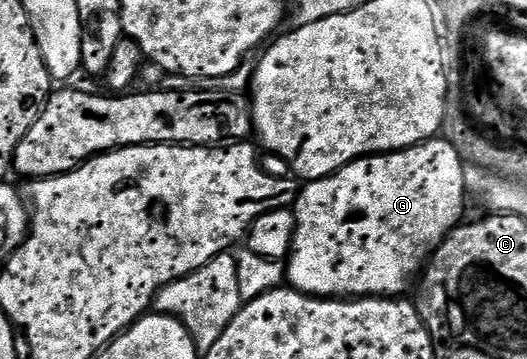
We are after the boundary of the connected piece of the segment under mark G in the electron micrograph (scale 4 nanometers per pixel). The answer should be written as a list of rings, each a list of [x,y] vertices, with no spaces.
[[[433,138],[416,144],[413,148],[402,148],[399,152],[385,152],[375,156],[364,156],[361,160],[350,162],[344,168],[339,168],[333,176],[327,176],[321,180],[309,180],[300,189],[300,195],[296,197],[294,215],[296,217],[296,229],[292,235],[292,251],[286,261],[286,280],[291,287],[307,296],[323,296],[325,298],[367,298],[379,296],[381,298],[400,298],[405,295],[408,287],[413,287],[414,281],[421,275],[422,269],[431,260],[436,247],[452,233],[465,219],[464,186],[465,163],[460,159],[458,150],[448,140]]]

